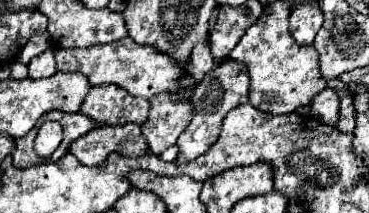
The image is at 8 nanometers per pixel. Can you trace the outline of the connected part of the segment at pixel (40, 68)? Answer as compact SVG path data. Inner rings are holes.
M47 48L45 54L33 58L28 66L28 76L33 79L41 79L49 77L57 72L54 48Z

